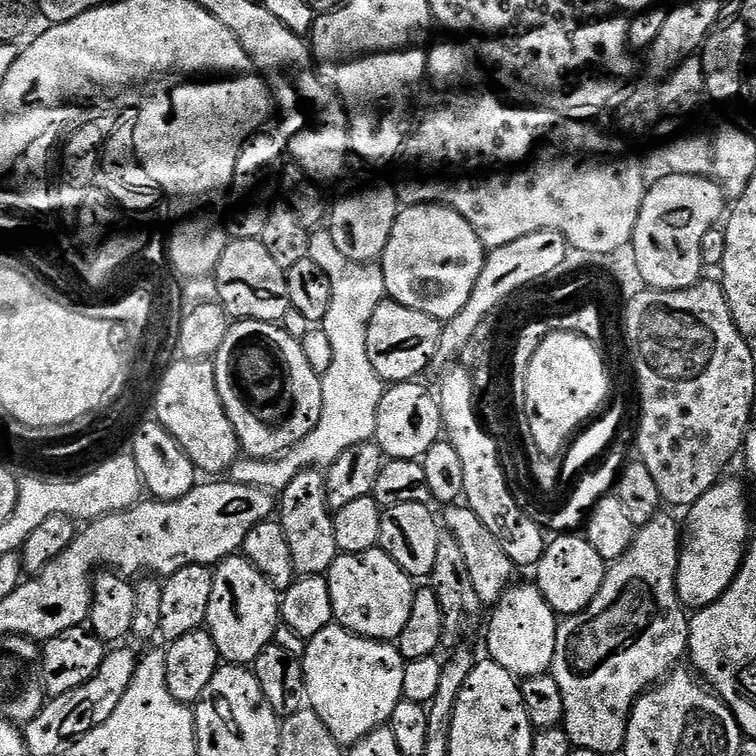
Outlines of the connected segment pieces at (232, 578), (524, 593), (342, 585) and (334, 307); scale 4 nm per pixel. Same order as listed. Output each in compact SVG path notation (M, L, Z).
M243 554L227 556L215 565L212 581L214 590L210 590L206 631L214 638L221 661L241 666L255 665L258 654L275 641L276 630L281 627L281 593L270 586L262 570L258 570L258 566L250 563Z
M513 583L502 594L502 598L491 609L492 617L488 620L488 652L487 659L494 661L502 670L506 670L511 676L523 678L525 676L542 676L551 673L554 662L554 646L560 629L556 612L542 598L542 594L536 588L535 583Z
M377 546L366 550L365 552L346 552L337 555L336 561L330 566L330 570L326 573L328 585L330 586L330 602L332 603L332 619L335 623L340 624L346 630L350 630L354 634L358 634L362 638L370 638L371 640L386 640L389 642L399 641L402 630L406 626L407 620L410 618L410 606L414 606L414 594L417 585L414 583L413 577L406 574L406 570L402 570L402 566L398 566L398 562L394 562L394 558L390 558L390 554L386 554L383 548Z
M328 230L311 233L308 259L322 266L326 278L330 278L332 291L330 310L326 310L326 318L322 321L326 338L330 338L330 346L334 349L334 362L330 362L330 370L322 373L322 418L314 431L283 454L275 458L267 455L252 456L249 460L241 458L234 461L230 469L232 483L254 486L273 494L284 492L298 474L327 469L339 456L346 454L350 446L369 443L376 435L378 406L386 387L378 370L370 366L370 354L366 354L366 330L370 318L386 298L384 271L379 263L359 264L346 258L346 254L334 246L334 238Z

